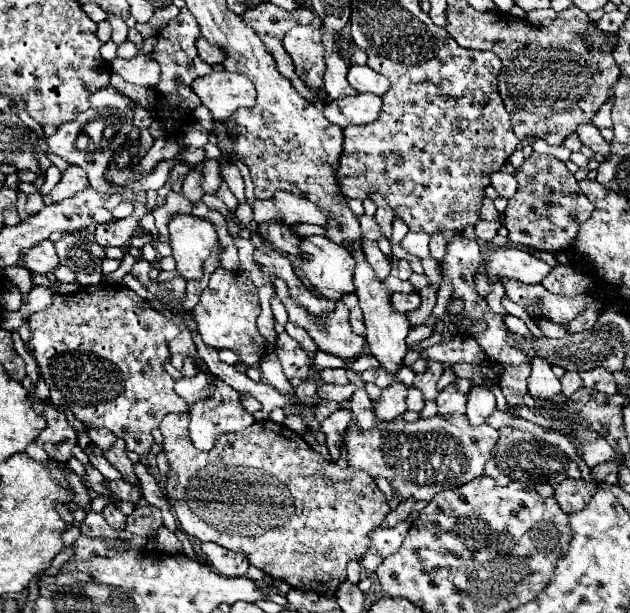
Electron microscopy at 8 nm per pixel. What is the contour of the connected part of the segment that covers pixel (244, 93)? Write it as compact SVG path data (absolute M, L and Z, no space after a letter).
M212 72L196 78L192 90L200 96L202 104L212 112L216 120L226 122L238 108L254 106L256 90L252 82L242 74Z

